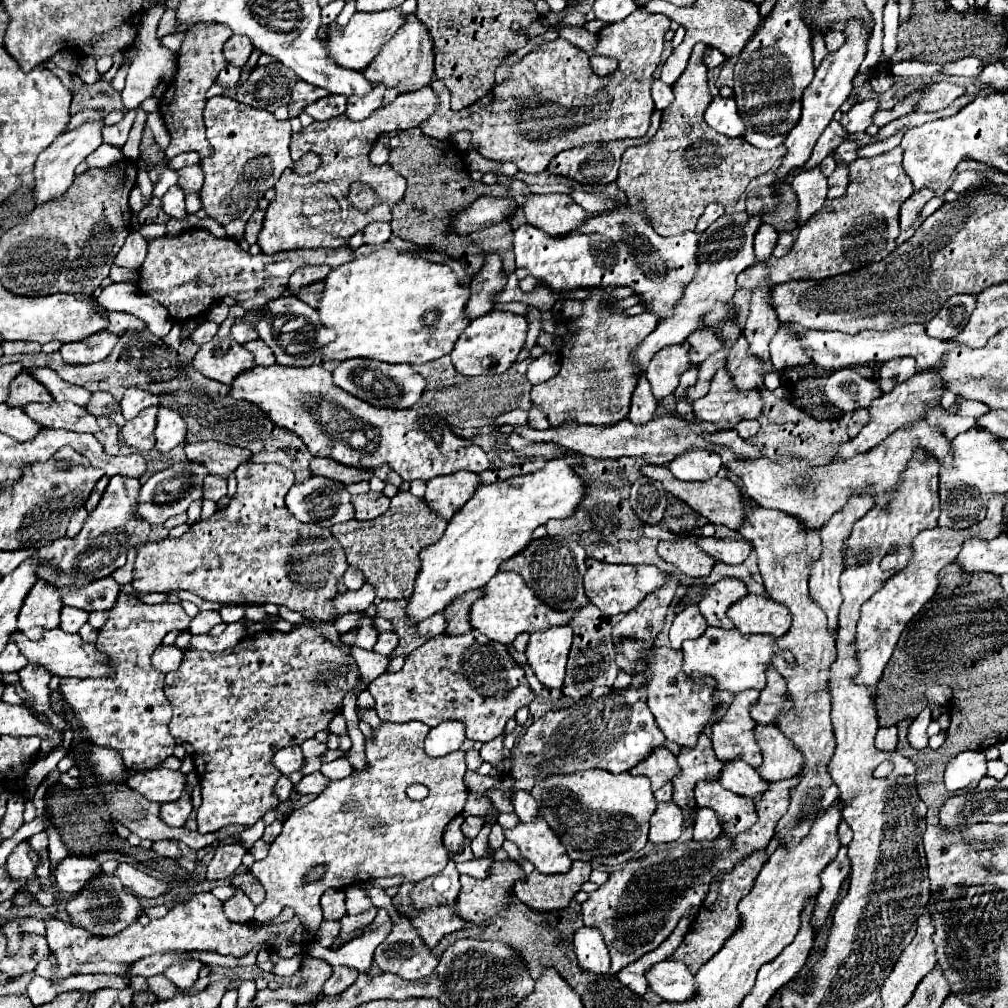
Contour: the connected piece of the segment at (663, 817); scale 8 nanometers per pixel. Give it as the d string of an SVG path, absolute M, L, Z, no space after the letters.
M673 801L659 803L651 817L649 841L651 843L671 843L677 841L683 831L683 811L677 809Z

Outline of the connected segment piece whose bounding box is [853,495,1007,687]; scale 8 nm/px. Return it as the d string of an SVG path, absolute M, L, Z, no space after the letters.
M997 495L993 497L993 503L989 503L989 511L987 517L967 529L943 529L943 527L935 527L935 529L927 529L923 533L919 533L913 541L913 557L909 561L909 565L899 571L897 575L893 575L885 587L881 591L877 591L863 607L861 607L861 619L857 623L857 639L855 639L855 649L859 653L859 665L861 671L855 679L857 685L867 685L867 687L877 687L885 663L889 661L899 635L903 633L905 625L911 621L913 615L917 615L921 611L921 607L935 595L937 587L939 587L939 571L953 563L957 559L957 553L961 551L963 541L967 539L993 539L997 537L997 533L1005 533L1005 505L1007 505L1007 497L1005 495Z

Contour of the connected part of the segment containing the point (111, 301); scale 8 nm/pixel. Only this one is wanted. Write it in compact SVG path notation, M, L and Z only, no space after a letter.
M113 283L105 287L97 297L97 303L107 311L123 311L139 317L159 338L165 337L173 327L173 317L161 307L161 303L145 295L133 283Z

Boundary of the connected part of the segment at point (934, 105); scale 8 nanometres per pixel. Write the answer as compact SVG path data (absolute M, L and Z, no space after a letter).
M939 81L939 83L929 83L927 91L923 93L917 111L939 111L945 109L947 105L951 105L957 97L961 97L965 93L963 85L953 85L947 81Z

